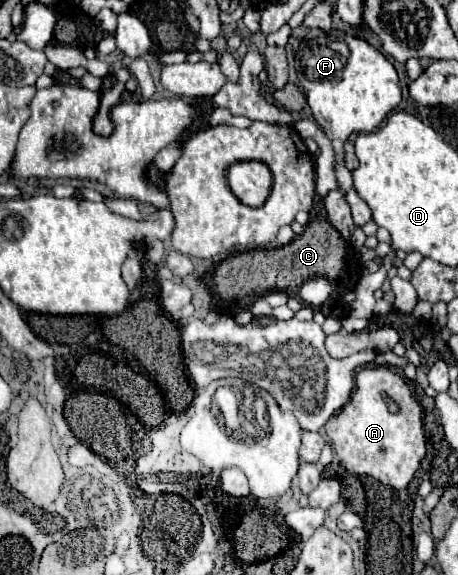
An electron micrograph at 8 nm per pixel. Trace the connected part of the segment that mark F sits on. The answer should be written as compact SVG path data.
M310 29L308 35L302 39L300 47L296 49L296 75L298 75L298 83L306 93L306 99L316 123L332 141L332 147L336 153L336 175L338 175L340 191L346 193L352 187L352 175L342 163L342 155L344 155L342 145L352 133L374 131L382 123L382 119L402 101L402 87L398 81L398 73L392 67L392 63L364 39L358 39L356 35L338 31L338 29L330 29L330 31Z

